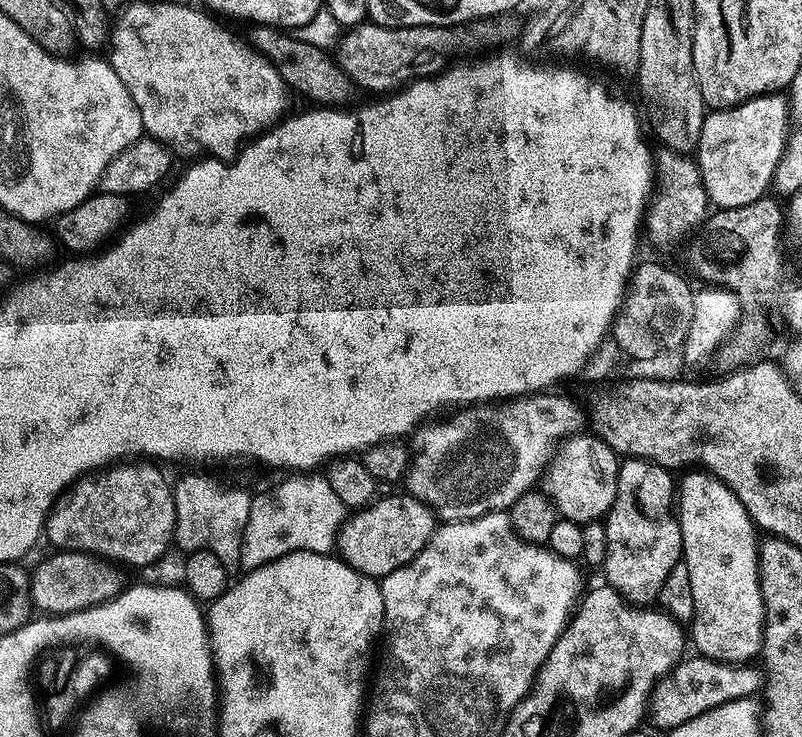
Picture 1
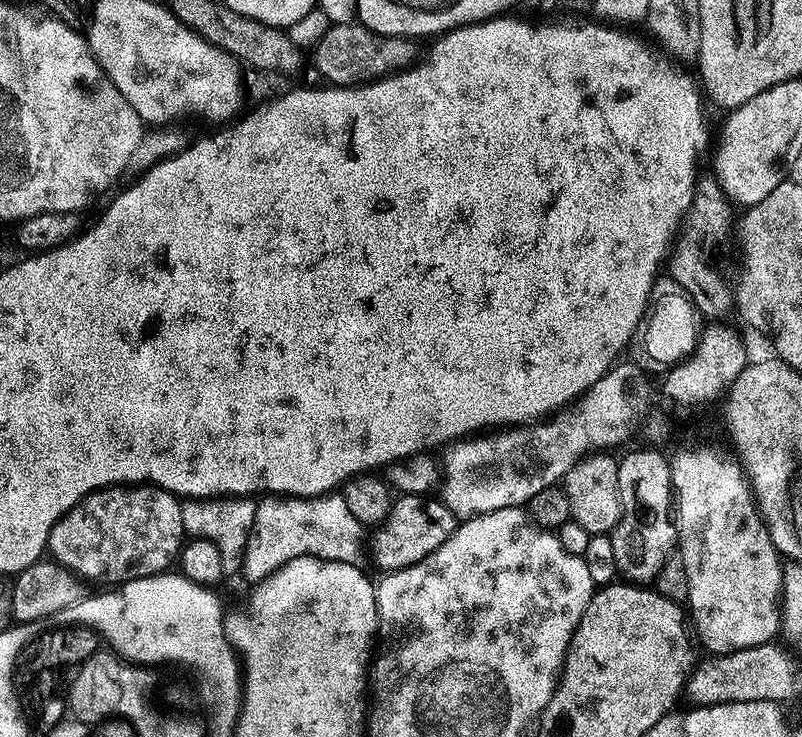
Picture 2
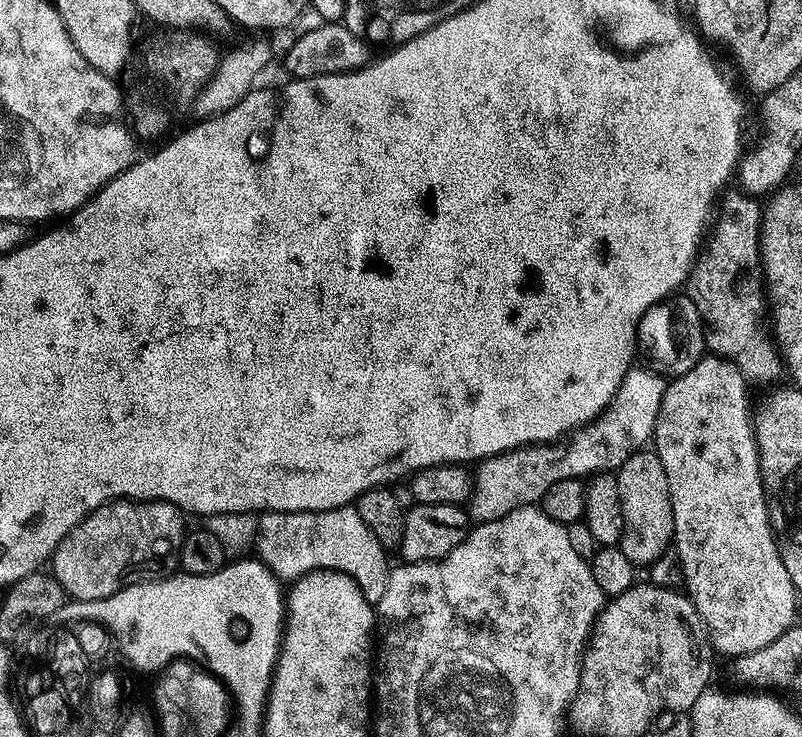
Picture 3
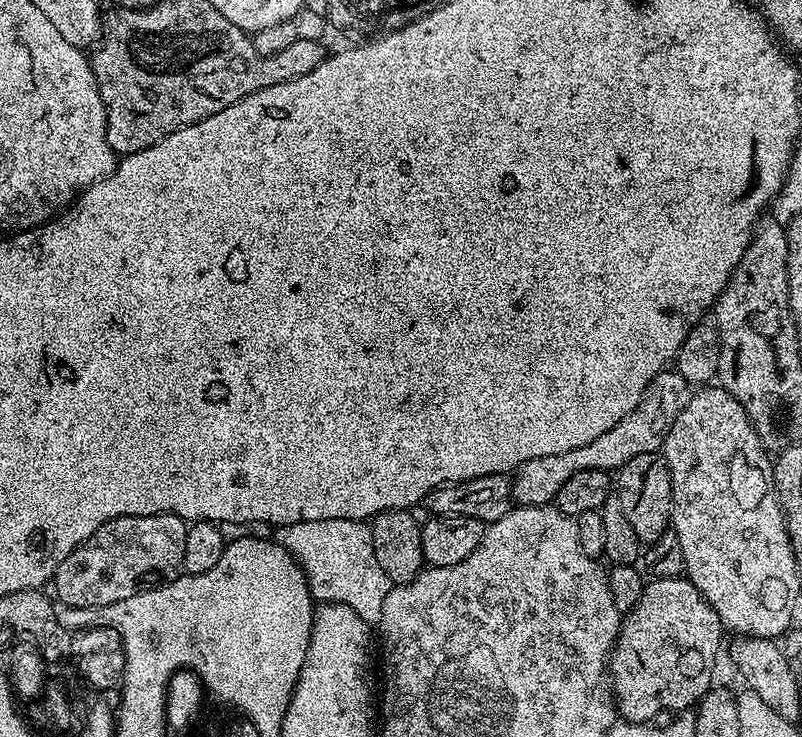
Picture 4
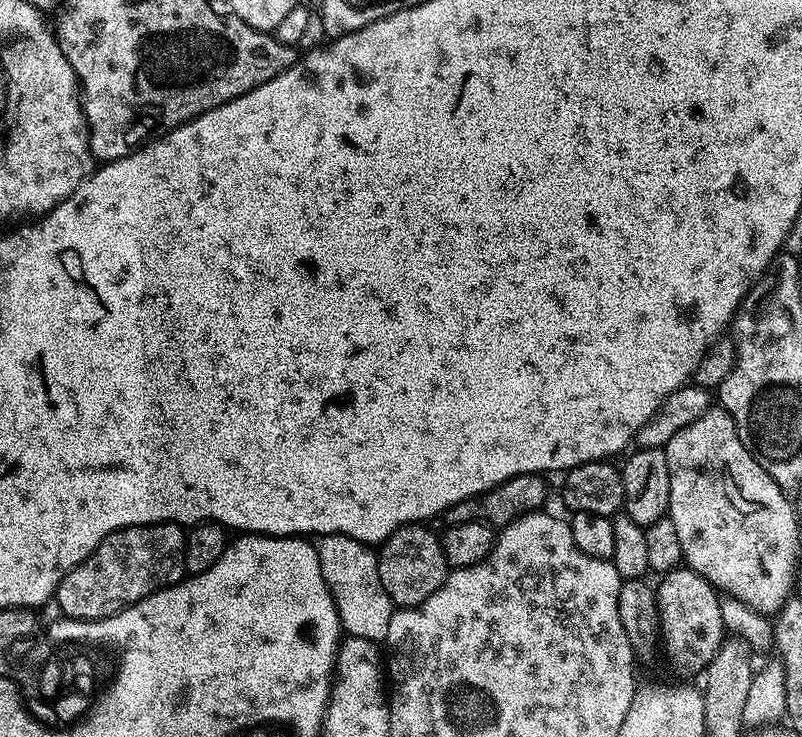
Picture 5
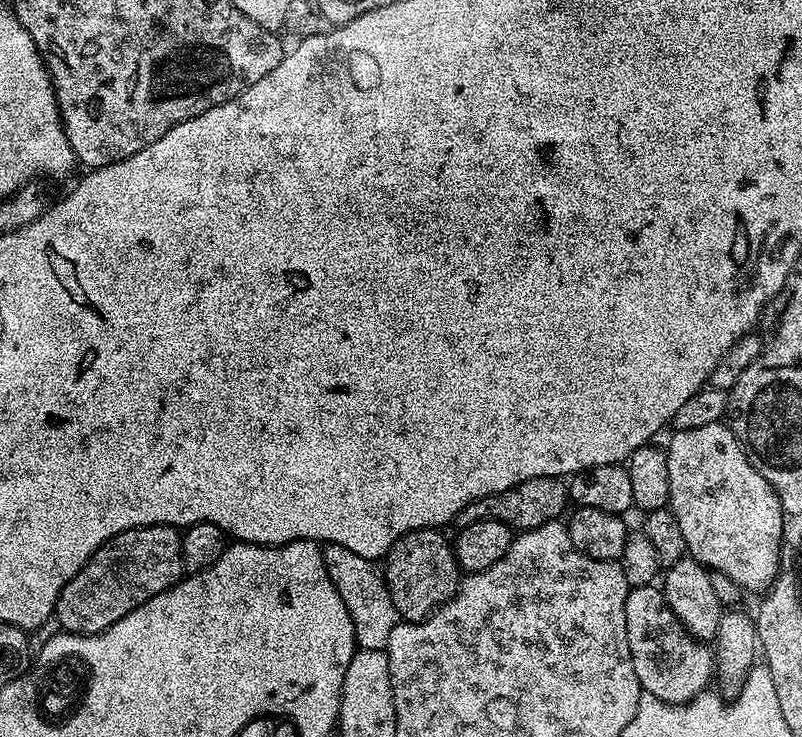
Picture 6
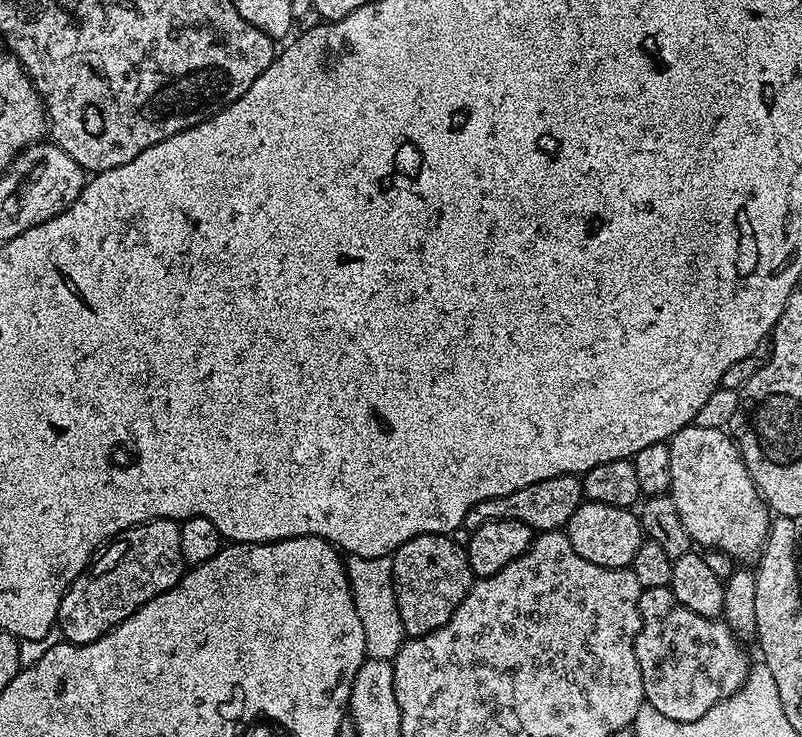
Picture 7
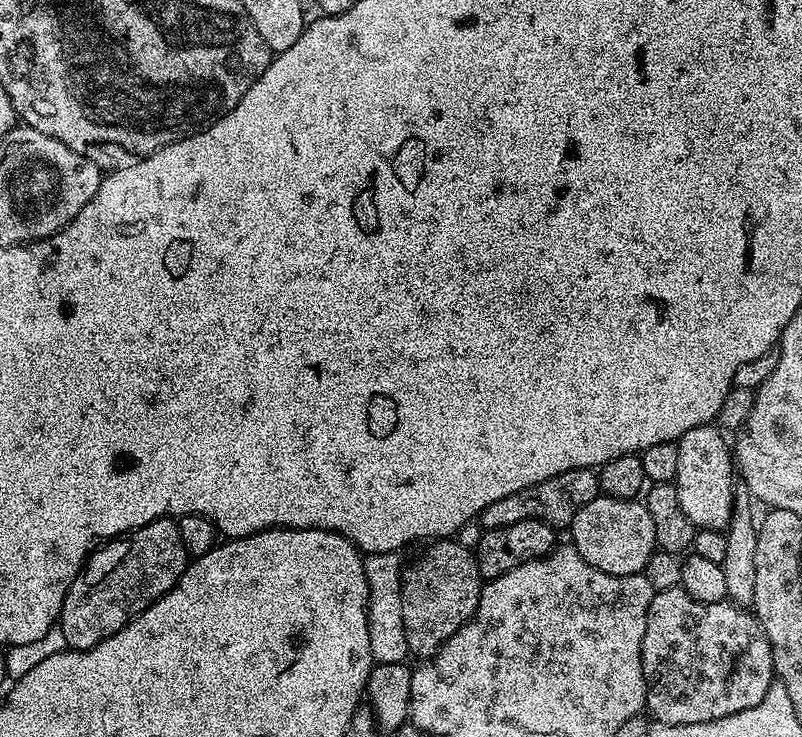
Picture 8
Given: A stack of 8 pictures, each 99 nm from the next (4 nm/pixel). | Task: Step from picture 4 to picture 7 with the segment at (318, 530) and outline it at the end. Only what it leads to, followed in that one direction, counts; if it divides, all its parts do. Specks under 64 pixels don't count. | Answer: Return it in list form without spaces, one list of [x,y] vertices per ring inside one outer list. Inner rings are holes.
[[[348,556],[346,560],[348,585],[354,598],[354,610],[358,610],[358,622],[362,622],[364,635],[364,654],[369,660],[396,659],[398,650],[404,645],[406,633],[402,614],[398,614],[394,582],[392,581],[392,562],[389,557],[362,558]]]

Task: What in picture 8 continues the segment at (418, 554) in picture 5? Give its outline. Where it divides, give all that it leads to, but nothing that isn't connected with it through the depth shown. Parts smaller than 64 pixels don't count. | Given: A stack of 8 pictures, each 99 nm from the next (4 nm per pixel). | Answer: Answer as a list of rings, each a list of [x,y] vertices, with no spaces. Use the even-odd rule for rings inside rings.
[[[440,538],[429,543],[424,553],[413,562],[412,565],[403,569],[400,577],[400,589],[402,590],[402,626],[406,626],[406,642],[408,651],[416,658],[431,658],[436,651],[461,626],[471,620],[478,606],[480,589],[482,587],[482,577],[476,558],[471,547],[464,547],[461,543],[452,538]]]

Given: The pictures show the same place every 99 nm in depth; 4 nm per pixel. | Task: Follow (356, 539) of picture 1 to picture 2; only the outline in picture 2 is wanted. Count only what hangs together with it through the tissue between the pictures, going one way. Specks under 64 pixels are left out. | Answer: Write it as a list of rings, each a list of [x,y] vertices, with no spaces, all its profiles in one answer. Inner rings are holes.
[[[401,495],[393,503],[391,514],[384,524],[371,533],[370,546],[374,548],[376,564],[384,572],[396,572],[414,562],[422,562],[426,554],[434,554],[450,534],[454,534],[458,517],[443,502],[443,499],[432,500],[428,496]]]

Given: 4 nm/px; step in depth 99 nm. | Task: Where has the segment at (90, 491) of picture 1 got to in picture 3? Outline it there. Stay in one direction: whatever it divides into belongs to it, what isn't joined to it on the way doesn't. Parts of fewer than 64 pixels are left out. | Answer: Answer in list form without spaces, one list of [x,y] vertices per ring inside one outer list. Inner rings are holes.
[[[113,500],[94,510],[56,548],[50,561],[51,575],[62,586],[65,597],[77,600],[101,600],[118,594],[120,588],[145,584],[147,580],[163,580],[180,568],[180,547],[186,535],[185,513],[161,500],[137,502]]]

